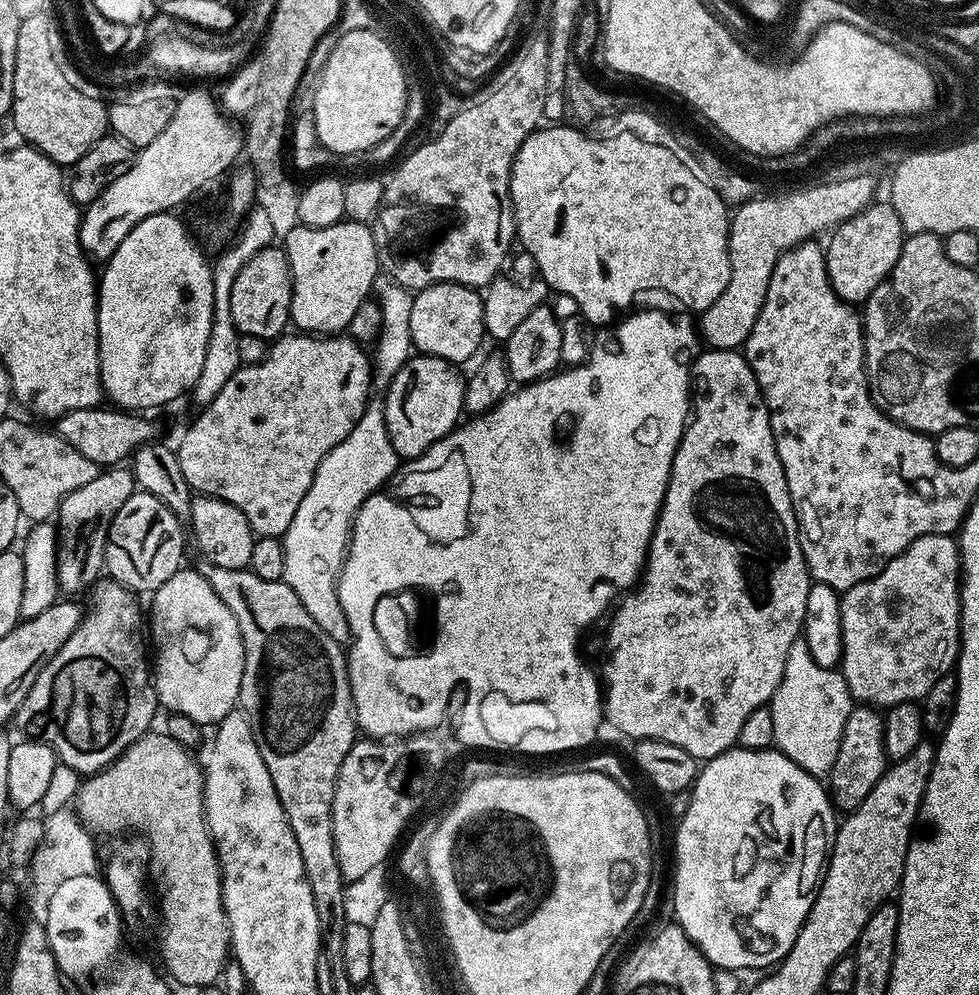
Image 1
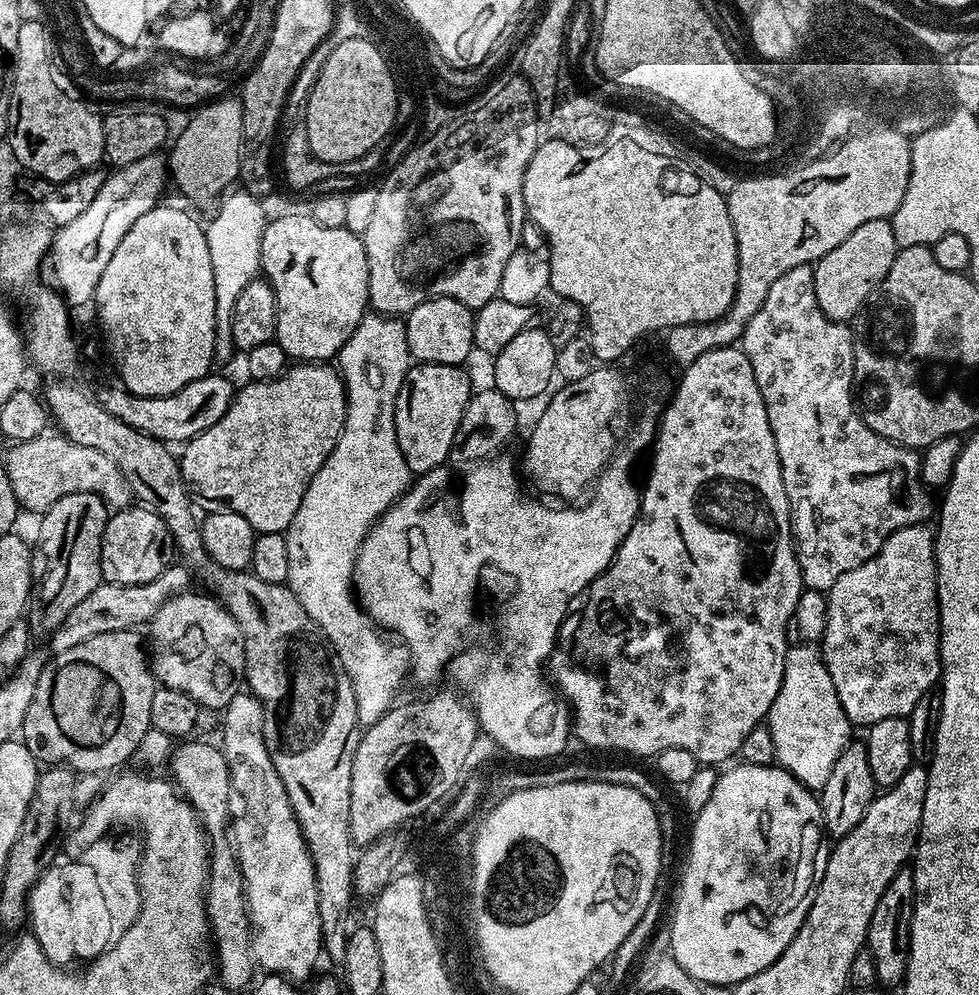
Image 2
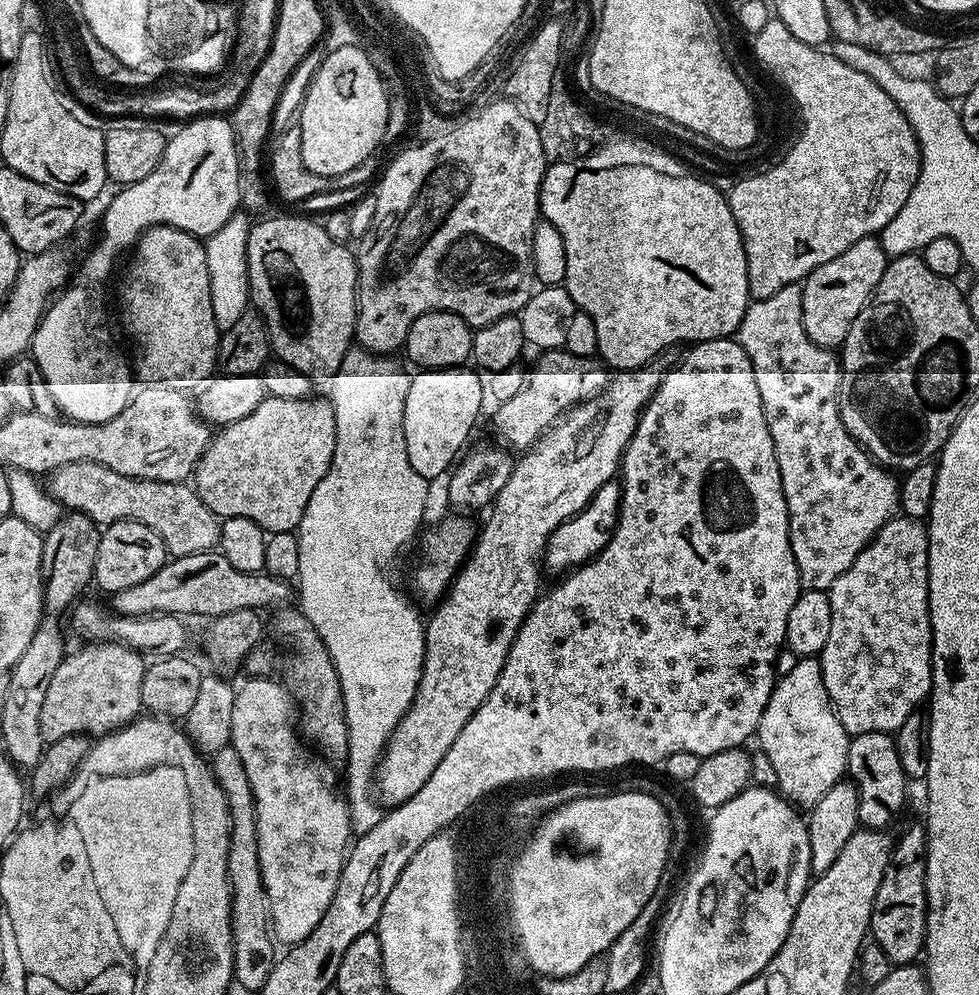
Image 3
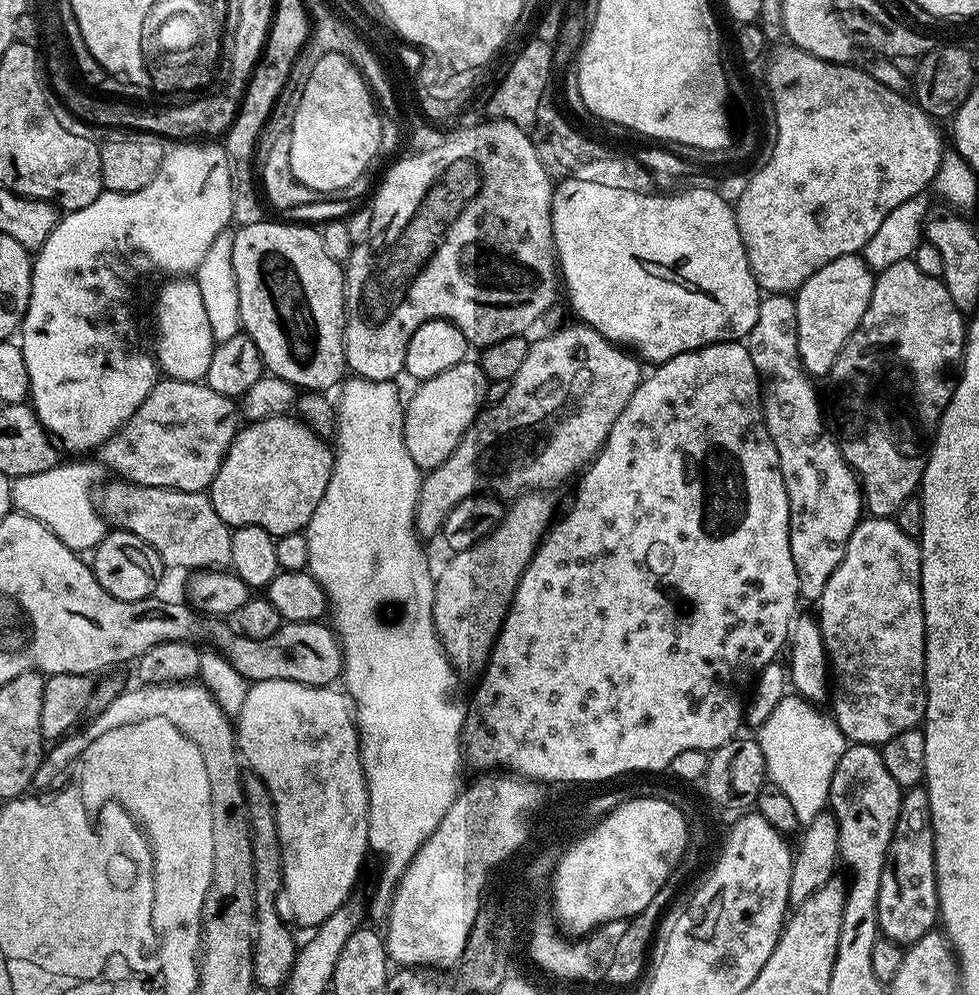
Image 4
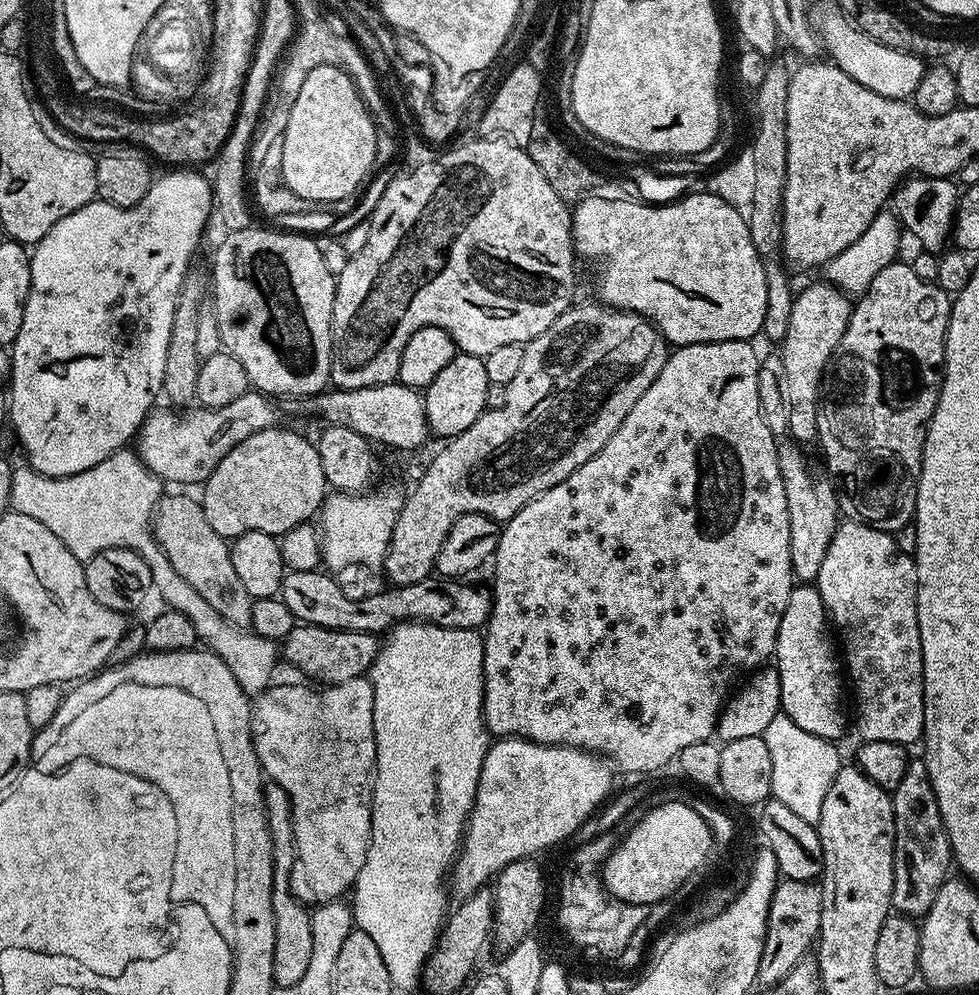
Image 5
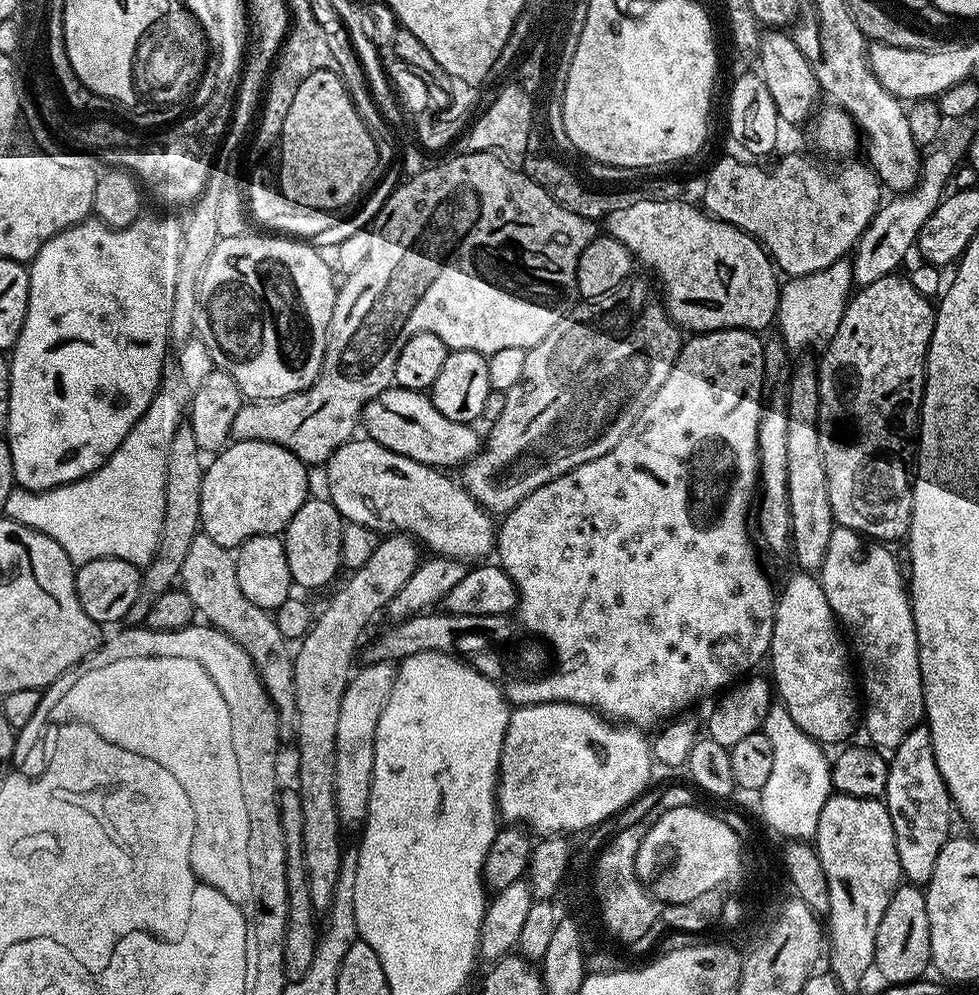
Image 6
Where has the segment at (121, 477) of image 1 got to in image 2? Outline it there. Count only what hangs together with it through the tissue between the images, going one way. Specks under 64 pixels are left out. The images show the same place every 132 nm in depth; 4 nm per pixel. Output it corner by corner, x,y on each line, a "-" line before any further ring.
66,494
66,498
58,498
54,506
50,506
48,512
39,517
40,533
34,540
32,553
32,575
34,577
34,600
40,603
40,624
47,630
59,628
61,622
102,582
100,571
100,547
102,546
102,534
108,521
110,509
104,503
104,499
98,494

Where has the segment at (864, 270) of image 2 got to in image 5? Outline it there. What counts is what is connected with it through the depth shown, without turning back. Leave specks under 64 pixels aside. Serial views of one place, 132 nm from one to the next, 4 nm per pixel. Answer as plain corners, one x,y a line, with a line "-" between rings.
808,284
795,293
790,310
790,326
780,348
780,396
784,399
784,420
793,441
801,446
815,445
818,440
818,406
820,383
824,371
836,353
842,334
846,334
854,307
849,293
834,284

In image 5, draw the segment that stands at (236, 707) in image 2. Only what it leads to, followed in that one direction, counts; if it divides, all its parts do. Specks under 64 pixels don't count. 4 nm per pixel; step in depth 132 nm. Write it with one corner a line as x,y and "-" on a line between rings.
368,676
350,678
350,682
333,684
325,687
324,692
315,692
304,684
279,684
273,683
255,697
252,704
252,741
256,757
260,763
260,771
271,783
282,786
292,803
292,821
294,822
294,842
296,843
296,857
294,870
290,870
290,886
297,900
306,906
339,901
355,884
358,874
362,870
362,862
366,862
368,847
372,844
372,782
376,766
376,735
374,734
374,690
372,681

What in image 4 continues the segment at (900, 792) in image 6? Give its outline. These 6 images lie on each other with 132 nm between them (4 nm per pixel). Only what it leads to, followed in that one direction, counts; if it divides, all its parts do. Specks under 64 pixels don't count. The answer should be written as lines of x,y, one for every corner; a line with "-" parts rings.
927,787
907,789
900,797
898,822
894,826
892,841
882,870
882,882
878,882
878,926
880,936
890,938
901,946
916,944
918,938
933,931
940,918
940,899
934,862
934,826
930,818
930,798

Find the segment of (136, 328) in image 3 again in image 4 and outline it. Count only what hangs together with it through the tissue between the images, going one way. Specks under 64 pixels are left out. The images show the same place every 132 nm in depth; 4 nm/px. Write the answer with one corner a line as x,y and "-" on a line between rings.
172,278
160,288
156,296
156,352
154,359
159,371
174,380
203,381
210,370
214,341
210,322
206,319
202,294
195,279

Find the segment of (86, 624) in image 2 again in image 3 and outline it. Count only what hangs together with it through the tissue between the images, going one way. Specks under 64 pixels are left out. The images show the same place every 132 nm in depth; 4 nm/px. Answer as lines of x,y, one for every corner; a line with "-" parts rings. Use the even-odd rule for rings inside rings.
218,550
199,552
189,556
178,556
169,559
146,582
130,586
121,592
111,593
111,611
118,616
208,616
215,618
230,614
234,610
255,608
279,609
287,605
294,596
294,588
287,580
279,580
267,572
243,572
234,570
230,562
-
288,600
288,601
287,601
-
280,604
280,605
279,605

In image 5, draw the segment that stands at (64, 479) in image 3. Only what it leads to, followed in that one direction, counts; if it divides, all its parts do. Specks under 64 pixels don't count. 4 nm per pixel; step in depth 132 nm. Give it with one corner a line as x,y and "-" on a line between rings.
161,495
154,513
154,535
166,558
170,558
170,566
174,566
174,570
178,570
178,574
182,574
182,578
186,578
186,582
190,582
190,586
194,586
194,590
198,590
198,594
202,594
202,598
206,598
206,602
226,618
226,622
242,629
251,625
252,596
246,594
246,586
242,586
234,571
229,541
216,532
210,522
206,522
199,499

